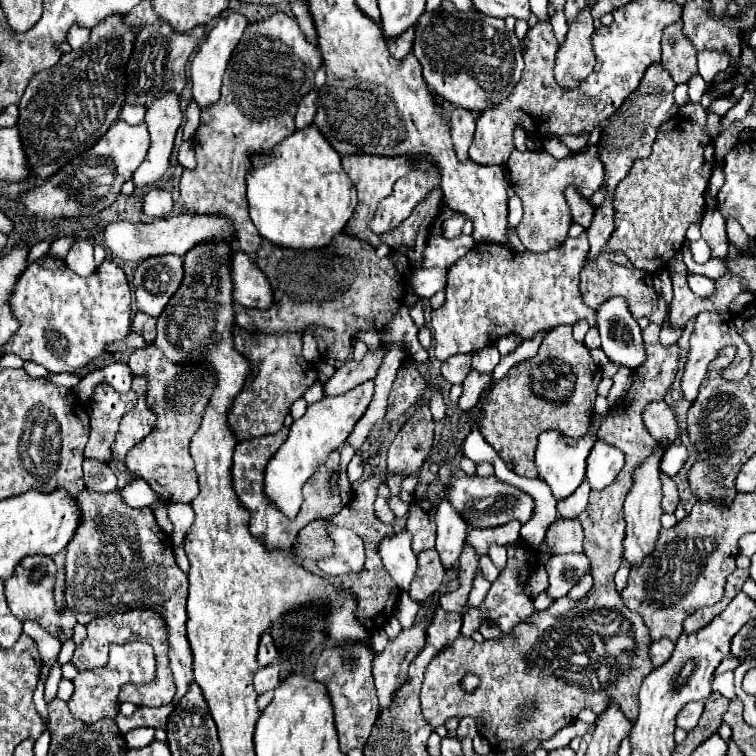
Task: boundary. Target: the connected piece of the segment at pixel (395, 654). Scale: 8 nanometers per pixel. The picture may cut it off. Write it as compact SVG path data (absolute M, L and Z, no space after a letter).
M427 621L415 623L411 629L403 629L395 639L391 639L383 653L373 659L373 677L379 697L379 707L387 709L393 701L393 691L397 691L407 681L407 669L417 651L425 643Z

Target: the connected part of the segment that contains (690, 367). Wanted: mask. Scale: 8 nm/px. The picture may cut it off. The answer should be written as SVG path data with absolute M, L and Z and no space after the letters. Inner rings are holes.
M699 313L691 333L691 349L685 363L681 389L687 401L693 401L707 375L707 365L725 345L739 345L743 339L735 331L733 317L721 313Z

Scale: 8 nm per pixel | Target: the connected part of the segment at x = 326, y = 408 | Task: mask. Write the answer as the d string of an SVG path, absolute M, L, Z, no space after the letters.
M365 381L359 387L347 391L345 395L321 399L309 405L307 413L301 419L293 421L287 441L277 449L273 459L269 459L263 481L263 491L267 499L275 503L277 509L281 509L287 517L295 517L299 513L299 507L303 503L301 487L319 469L319 465L325 463L329 453L345 443L359 417L365 413L371 397L373 397L373 381Z

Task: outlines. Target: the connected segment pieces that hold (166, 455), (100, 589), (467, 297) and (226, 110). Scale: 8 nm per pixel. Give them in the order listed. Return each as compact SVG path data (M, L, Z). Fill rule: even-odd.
M155 345L133 351L129 367L147 379L147 403L155 413L155 429L137 443L125 457L129 473L145 479L163 501L191 503L197 497L197 473L189 453L189 441L199 429L205 407L211 399L215 371L211 363L171 363Z
M87 487L77 495L77 501L81 507L81 525L73 541L67 545L65 559L67 607L75 613L81 625L87 625L105 613L123 613L129 607L147 607L163 617L169 635L169 667L177 681L177 697L165 707L137 707L131 717L119 713L115 723L123 735L137 727L165 729L175 703L185 695L193 681L191 651L186 635L188 575L177 567L171 539L161 531L149 507L131 509L119 497L119 491L97 493Z
M585 233L575 239L567 237L547 253L515 253L503 245L477 243L449 267L445 303L431 313L435 357L445 361L457 353L475 353L493 345L497 337L511 333L533 339L539 331L575 325L583 317L589 327L597 327L595 311L581 301L579 293L579 271L587 261L587 253Z
M275 13L275 15L271 15L271 17L265 19L265 21L251 23L251 25L245 29L245 35L241 37L239 45L235 47L235 51L233 51L233 55L231 55L231 61L229 61L229 67L227 67L227 73L225 73L225 79L223 79L223 89L221 89L221 99L219 99L219 103L213 105L213 107L209 107L209 109L203 109L203 111L201 111L201 125L199 125L195 137L193 137L193 147L195 147L195 155L197 155L197 169L195 169L195 171L185 171L185 173L183 173L181 183L179 183L181 199L183 199L185 207L187 207L189 211L193 211L193 213L199 213L199 215L203 215L203 213L225 213L225 215L229 215L229 217L233 219L233 223L235 223L235 229L237 229L237 237L239 237L237 245L239 245L239 249L245 251L251 259L253 259L253 255L257 253L257 247L259 247L259 243L261 243L261 237L259 237L255 225L253 225L251 219L249 219L249 207L247 207L247 197L245 197L245 173L247 173L247 167L249 167L249 155L253 155L253 153L267 153L267 151L269 151L271 147L275 147L281 139L293 135L293 131L295 131L293 115L297 113L297 105L299 105L299 101L303 99L303 95L307 95L309 91L313 91L315 71L317 71L321 65L323 65L323 59L321 59L319 49L317 49L315 45L311 45L311 43L305 39L305 35L301 33L297 21L295 21L291 15Z

